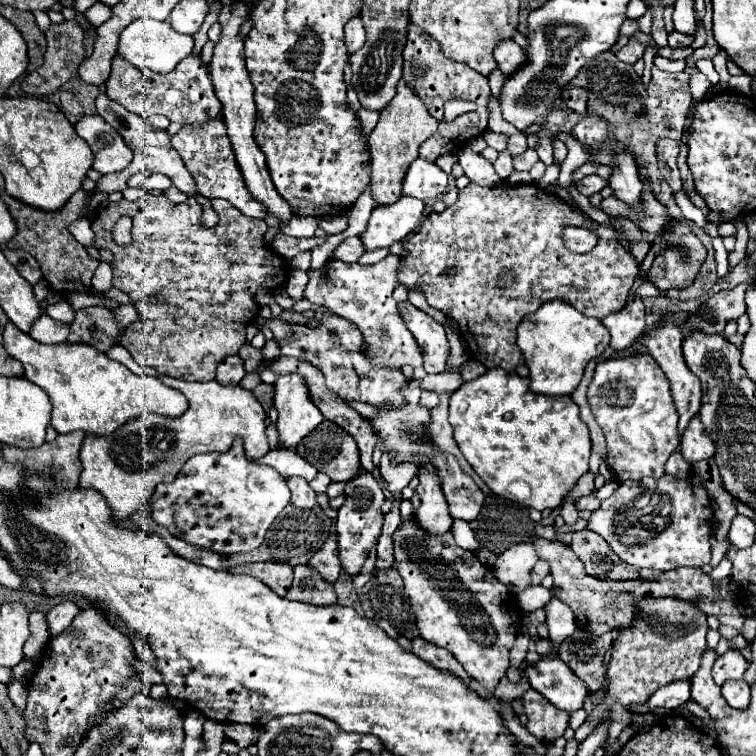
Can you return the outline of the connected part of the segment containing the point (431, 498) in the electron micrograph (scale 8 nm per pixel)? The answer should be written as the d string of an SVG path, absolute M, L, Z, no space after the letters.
M435 468L419 472L419 486L415 490L421 496L421 506L415 510L415 522L429 534L441 536L451 530L453 518L447 510L447 500L441 494L441 484L435 476Z

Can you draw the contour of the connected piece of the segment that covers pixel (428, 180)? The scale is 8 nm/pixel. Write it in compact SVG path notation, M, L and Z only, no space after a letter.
M417 158L405 176L403 192L407 196L415 196L419 200L441 196L447 188L447 174L435 164L423 158Z

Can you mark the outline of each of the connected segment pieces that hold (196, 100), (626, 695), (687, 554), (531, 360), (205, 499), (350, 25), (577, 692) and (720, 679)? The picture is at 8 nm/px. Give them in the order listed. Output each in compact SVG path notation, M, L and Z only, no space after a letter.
M193 54L179 62L177 68L169 74L137 70L123 58L115 56L109 80L105 82L105 94L123 108L127 108L129 112L135 112L143 118L163 114L171 122L181 122L183 126L191 128L197 128L197 124L205 124L209 116L221 116L221 102L213 92L209 70L201 62L201 58Z
M649 598L637 604L637 620L629 624L629 628L621 628L619 636L613 640L613 656L609 662L607 678L609 678L609 692L603 698L603 704L593 708L591 718L575 730L575 740L581 744L601 722L605 710L613 706L613 702L629 704L645 704L649 696L673 682L673 680L687 680L693 678L701 664L701 652L705 652L707 642L705 636L709 632L707 614L697 608L697 604L687 604L687 600L673 600L671 598Z
M691 474L689 480L661 476L659 480L621 482L613 496L603 500L601 508L591 514L587 528L603 536L613 552L635 568L667 572L679 566L699 568L709 564L709 522L713 522L713 510L699 476Z
M553 300L543 304L533 316L525 318L517 328L517 344L531 370L531 390L547 396L569 396L579 386L589 360L597 358L609 344L609 330L601 320L583 316L571 304Z
M233 440L229 452L211 452L211 454L195 454L191 460L185 462L177 478L169 484L159 484L153 492L153 520L167 528L173 536L199 546L213 550L223 556L231 554L245 554L255 550L263 538L273 520L279 516L279 512L289 504L289 488L285 478L269 466L261 466L245 456L243 440Z
M353 18L345 24L345 44L347 44L347 50L349 54L355 52L357 48L361 48L365 42L365 28L363 28L363 22L361 18Z
M543 656L537 662L537 668L527 668L525 674L531 682L531 688L541 692L559 710L575 712L583 708L589 690L585 688L585 682L569 672L563 660Z
M727 650L725 654L721 654L713 666L713 678L717 686L723 686L727 680L733 678L743 678L747 668L747 660L743 658L743 654L739 650Z

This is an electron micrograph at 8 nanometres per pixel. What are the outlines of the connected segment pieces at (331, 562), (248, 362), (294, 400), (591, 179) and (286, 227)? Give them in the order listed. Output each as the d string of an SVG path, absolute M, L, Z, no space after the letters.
M329 538L319 552L309 560L309 566L321 574L323 580L329 580L329 584L335 584L341 572L339 556L337 556L337 540Z
M243 344L239 350L239 356L243 358L245 372L257 372L257 368L261 364L261 350L253 348L251 344Z
M297 374L277 376L273 384L273 406L277 408L279 442L285 448L295 448L313 428L323 422L321 412L311 404L305 380Z
M585 176L581 182L575 184L575 188L583 194L583 196L591 196L597 194L599 190L603 190L607 186L607 180L603 180L601 176Z
M294 215L289 222L281 225L280 233L298 238L309 238L315 235L317 228L317 218Z

